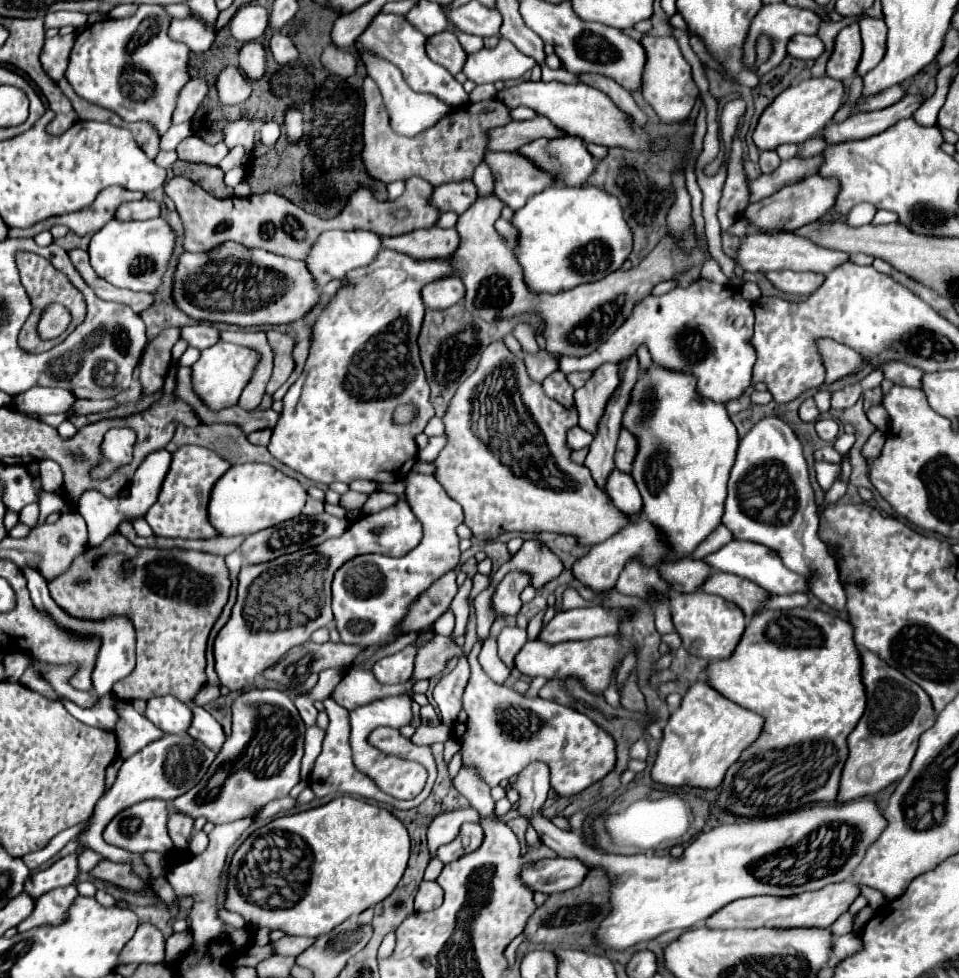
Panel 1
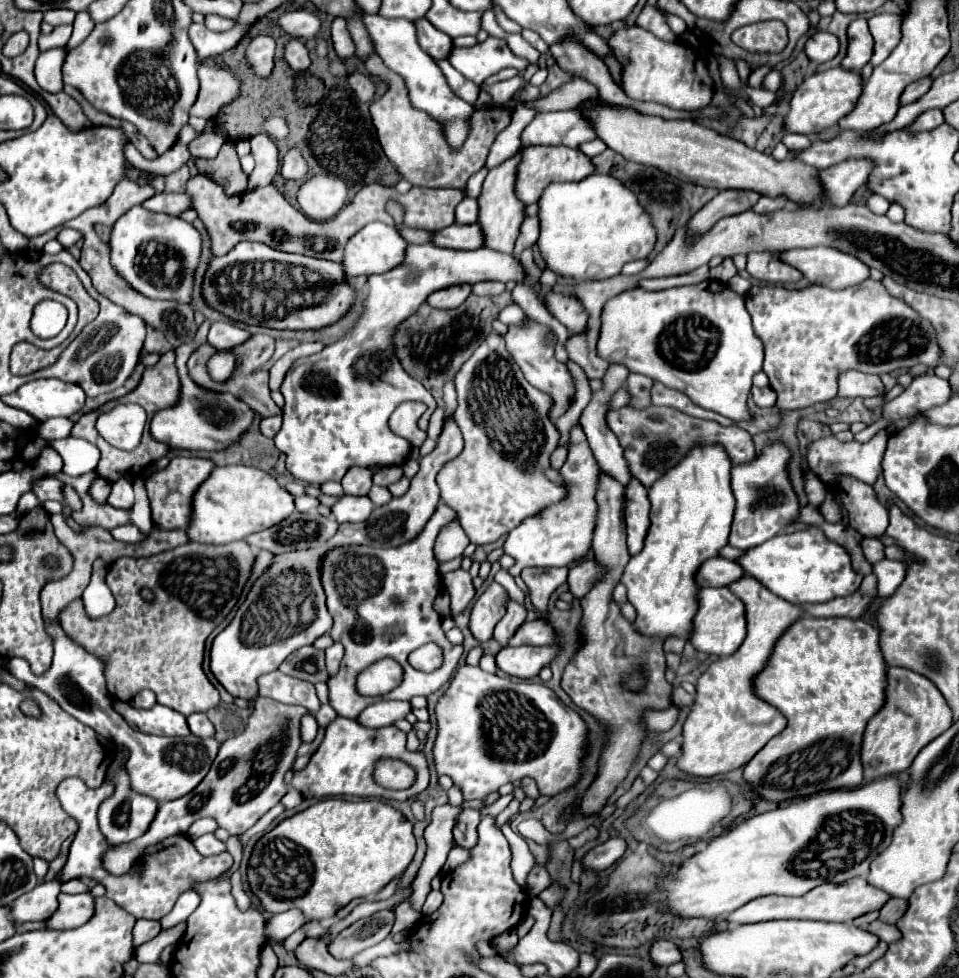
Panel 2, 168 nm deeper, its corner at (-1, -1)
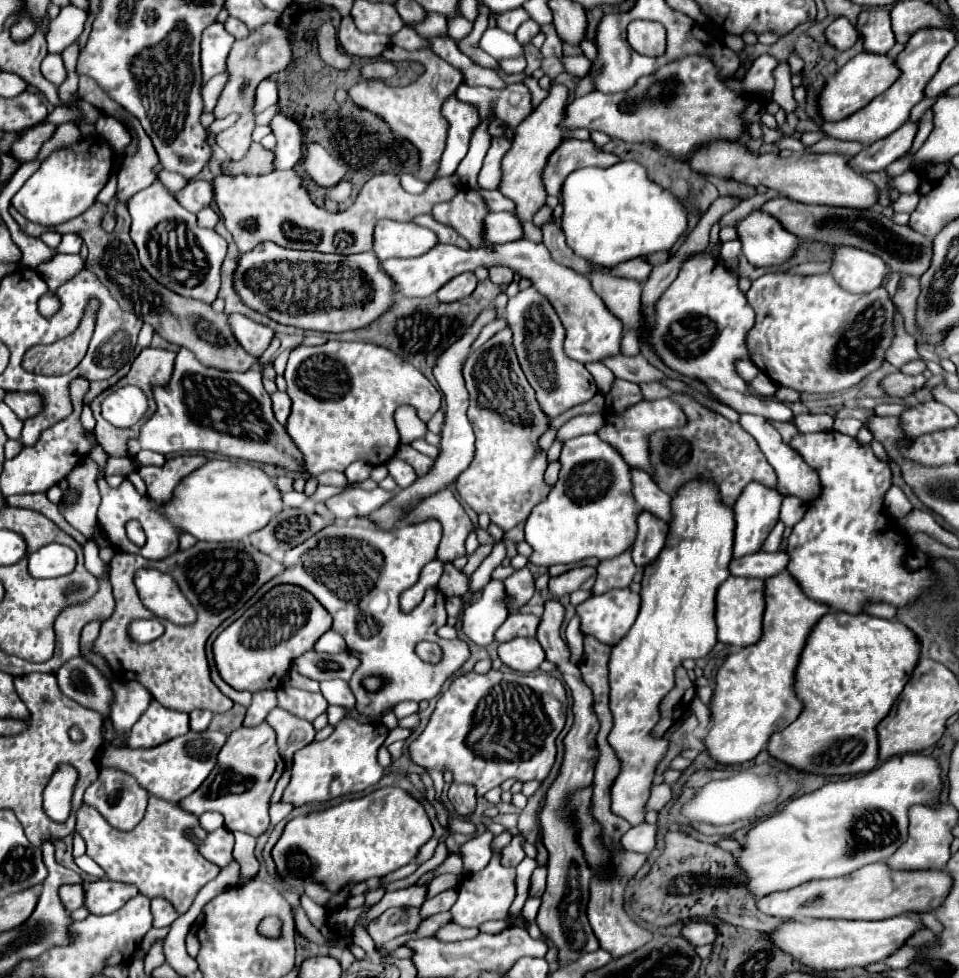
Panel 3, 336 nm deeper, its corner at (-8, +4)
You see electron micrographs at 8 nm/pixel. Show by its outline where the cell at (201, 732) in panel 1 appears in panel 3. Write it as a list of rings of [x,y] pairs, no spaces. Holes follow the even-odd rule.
[[[195,709],[189,713],[189,721],[191,721],[191,729],[193,731],[205,731],[209,727],[213,719],[213,713],[211,711],[201,711],[201,709]]]

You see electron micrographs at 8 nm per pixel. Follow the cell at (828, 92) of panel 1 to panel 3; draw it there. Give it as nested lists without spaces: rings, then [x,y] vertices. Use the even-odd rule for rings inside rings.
[[[869,51],[855,55],[851,61],[845,63],[845,67],[841,67],[841,71],[837,71],[833,77],[827,79],[827,85],[819,97],[821,117],[825,121],[841,121],[853,115],[855,111],[863,109],[871,99],[875,99],[875,95],[881,95],[883,91],[887,91],[897,81],[899,75],[901,75],[901,69],[895,65],[895,57],[869,53]]]

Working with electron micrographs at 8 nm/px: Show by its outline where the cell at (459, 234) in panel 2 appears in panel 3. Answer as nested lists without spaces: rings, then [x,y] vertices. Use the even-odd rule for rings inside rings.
[[[489,213],[485,217],[485,241],[491,245],[517,241],[523,237],[523,225],[513,213]]]

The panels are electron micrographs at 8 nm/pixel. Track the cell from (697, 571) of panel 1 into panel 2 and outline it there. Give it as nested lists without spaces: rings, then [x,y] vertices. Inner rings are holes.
[[[714,556],[714,558],[706,560],[700,566],[700,570],[696,572],[696,584],[700,588],[706,588],[706,586],[728,586],[734,580],[738,580],[742,574],[744,572],[742,572],[742,568],[736,562],[720,558],[720,556]]]

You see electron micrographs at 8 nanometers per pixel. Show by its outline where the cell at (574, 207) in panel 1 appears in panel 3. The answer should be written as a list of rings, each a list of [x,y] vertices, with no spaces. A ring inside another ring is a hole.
[[[619,161],[607,169],[577,169],[567,177],[561,199],[565,207],[561,229],[567,245],[579,257],[603,267],[615,267],[645,253],[671,249],[687,229],[687,209],[667,189],[655,185],[637,161]]]

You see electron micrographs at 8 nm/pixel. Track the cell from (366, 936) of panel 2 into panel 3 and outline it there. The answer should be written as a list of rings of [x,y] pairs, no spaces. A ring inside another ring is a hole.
[[[393,907],[393,909],[387,909],[381,917],[377,917],[367,931],[373,937],[373,941],[381,945],[405,933],[417,931],[421,921],[423,917],[419,913],[419,907]]]

